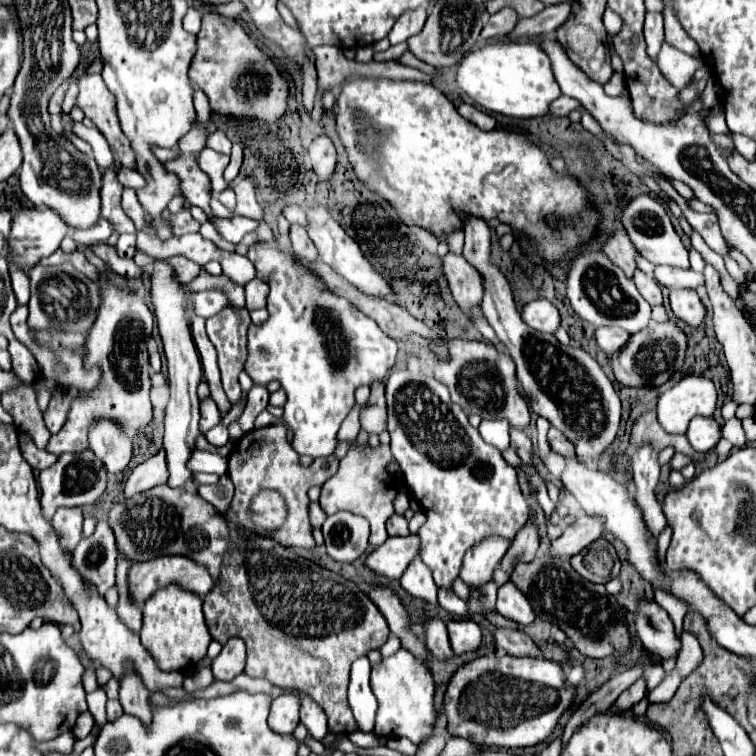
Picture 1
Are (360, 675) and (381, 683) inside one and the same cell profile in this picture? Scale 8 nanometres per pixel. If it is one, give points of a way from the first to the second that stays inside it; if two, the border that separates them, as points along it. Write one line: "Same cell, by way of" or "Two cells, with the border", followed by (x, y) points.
Two cells, with the border (371, 664), (370, 682), (372, 692), (374, 692), (374, 696), (376, 696), (377, 698), (378, 705), (378, 709), (375, 715), (373, 732)

